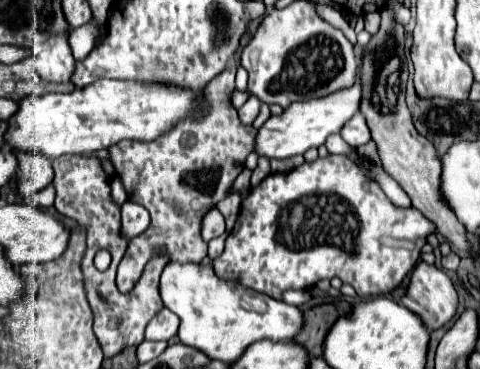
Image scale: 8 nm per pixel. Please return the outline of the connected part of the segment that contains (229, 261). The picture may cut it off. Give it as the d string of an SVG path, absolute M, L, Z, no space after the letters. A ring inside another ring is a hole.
M328 155L312 163L302 163L288 173L270 173L252 187L242 201L232 233L226 237L224 253L214 261L214 271L222 281L240 283L248 289L280 299L286 289L308 289L320 279L340 277L356 289L358 297L374 297L392 291L418 263L426 237L434 223L414 207L396 207L376 181L370 181L354 161L342 155Z

